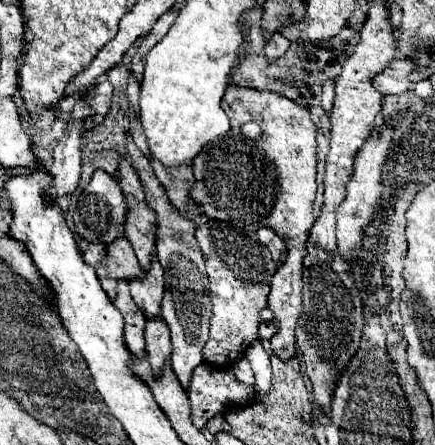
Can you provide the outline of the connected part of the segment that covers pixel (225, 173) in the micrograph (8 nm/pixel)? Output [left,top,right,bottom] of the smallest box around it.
[192,83,316,361]

